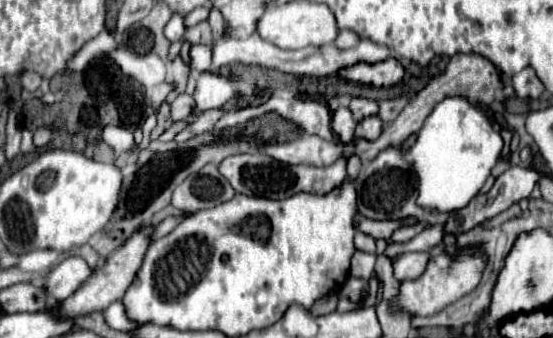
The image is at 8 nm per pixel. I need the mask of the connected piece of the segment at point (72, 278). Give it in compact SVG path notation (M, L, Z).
M66 257L46 275L44 289L48 297L62 301L70 291L74 291L74 287L78 287L78 283L82 283L82 279L86 279L86 275L90 275L90 271L92 269L82 257Z

